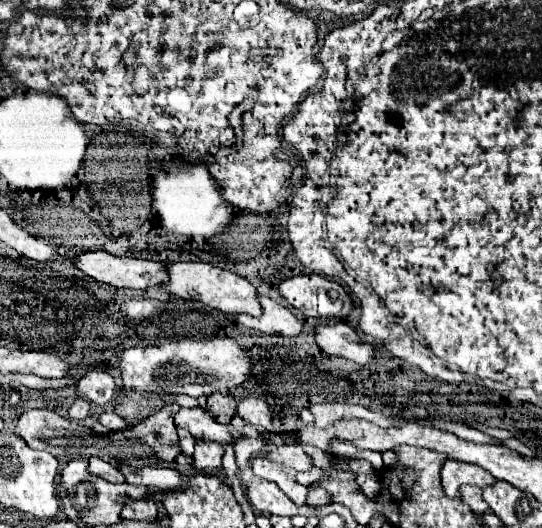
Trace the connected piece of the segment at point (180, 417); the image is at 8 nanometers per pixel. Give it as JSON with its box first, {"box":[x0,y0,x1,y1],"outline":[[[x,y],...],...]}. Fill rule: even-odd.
{"box":[173,408,233,462],"outline":[[[181,408],[179,412],[173,414],[173,422],[179,428],[189,430],[195,438],[205,438],[205,440],[213,440],[219,444],[225,444],[227,454],[223,458],[223,462],[233,462],[233,450],[231,450],[231,424],[229,426],[221,426],[215,422],[215,418],[207,412],[203,412],[201,408]]]}

